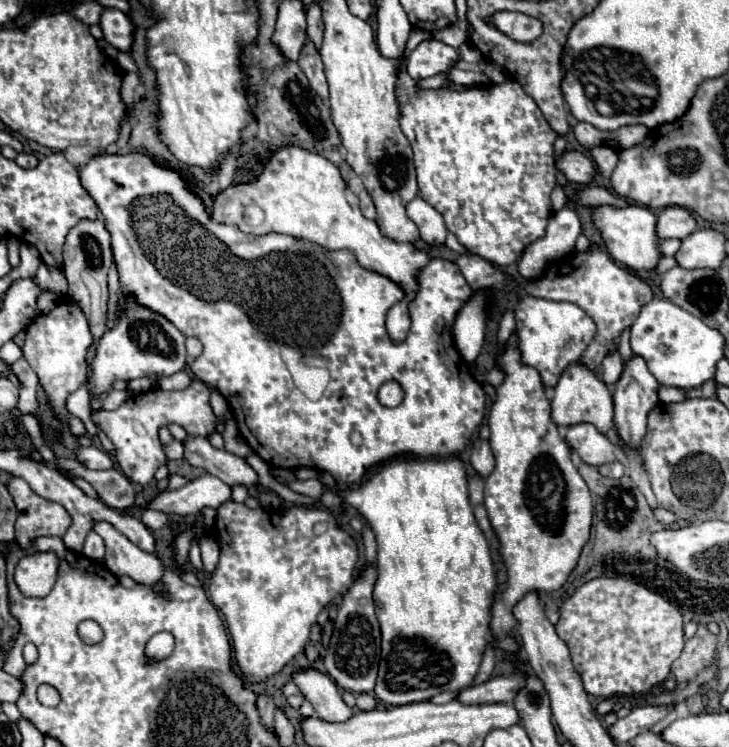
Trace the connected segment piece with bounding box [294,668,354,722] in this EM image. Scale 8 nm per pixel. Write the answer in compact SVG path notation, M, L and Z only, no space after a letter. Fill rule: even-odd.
M304 670L294 674L294 682L302 690L304 698L312 702L316 716L326 722L346 722L354 716L354 710L348 708L330 676L320 674L318 670Z

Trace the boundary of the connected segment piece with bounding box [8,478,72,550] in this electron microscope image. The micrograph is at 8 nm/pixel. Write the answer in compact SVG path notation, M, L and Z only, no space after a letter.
M12 478L8 482L8 492L18 508L16 520L16 544L24 550L30 548L34 538L40 536L64 536L72 524L70 514L64 506L50 502L32 492L32 488L22 478Z

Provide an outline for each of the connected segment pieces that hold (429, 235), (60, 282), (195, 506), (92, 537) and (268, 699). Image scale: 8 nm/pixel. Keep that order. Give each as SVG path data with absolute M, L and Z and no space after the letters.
M416 196L406 204L406 214L420 228L420 238L426 244L438 244L438 246L444 244L448 230L442 214L434 206L430 206L426 200Z
M40 264L40 268L36 270L32 280L44 292L66 294L66 278L64 278L60 268L54 268L54 266L48 266L48 264Z
M204 474L190 480L180 490L162 492L152 502L148 502L148 508L162 510L166 514L188 516L188 514L198 514L208 506L220 508L224 502L230 500L230 496L232 496L232 486L228 486L226 482L222 482L212 474Z
M90 532L86 536L86 542L84 542L84 556L92 558L92 560L102 560L104 558L104 544L102 544L102 538L96 534L96 532Z
M260 694L256 704L258 704L258 712L262 716L262 722L272 730L274 728L274 700L272 700L272 696Z

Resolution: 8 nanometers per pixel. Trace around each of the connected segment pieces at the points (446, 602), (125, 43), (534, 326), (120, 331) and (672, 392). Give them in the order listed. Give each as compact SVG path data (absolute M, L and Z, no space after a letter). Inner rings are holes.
M394 458L380 466L374 474L368 476L362 486L354 490L342 492L344 500L352 504L370 524L370 528L376 534L378 542L378 558L376 558L376 570L378 578L374 584L374 606L376 606L376 618L380 622L380 632L382 632L382 658L380 658L380 670L378 670L378 680L374 688L374 696L382 700L384 704L390 706L402 706L402 704L412 704L412 702L424 702L430 700L432 696L446 692L446 690L464 690L472 684L480 662L484 648L488 644L488 626L490 626L490 592L496 588L496 574L494 574L494 564L490 558L490 544L480 530L472 504L468 498L468 480L466 480L466 468L460 458L448 458L448 460L420 460L420 458Z
M104 8L100 16L100 28L104 32L104 38L114 48L128 52L132 46L132 22L128 16L116 8Z
M524 296L520 298L514 316L516 316L514 334L518 336L520 362L540 372L544 388L554 388L562 372L582 356L586 344L590 344L590 340L594 338L594 322L590 320L590 316L586 316L582 308L570 302L552 302Z
M134 296L118 298L118 322L104 332L98 340L96 354L92 360L92 372L88 376L90 396L102 396L110 392L116 380L130 382L134 378L152 378L160 380L172 376L186 366L186 336L162 314L138 304Z
M660 388L658 390L658 396L664 404L672 404L672 402L684 402L686 400L686 394L678 388Z

